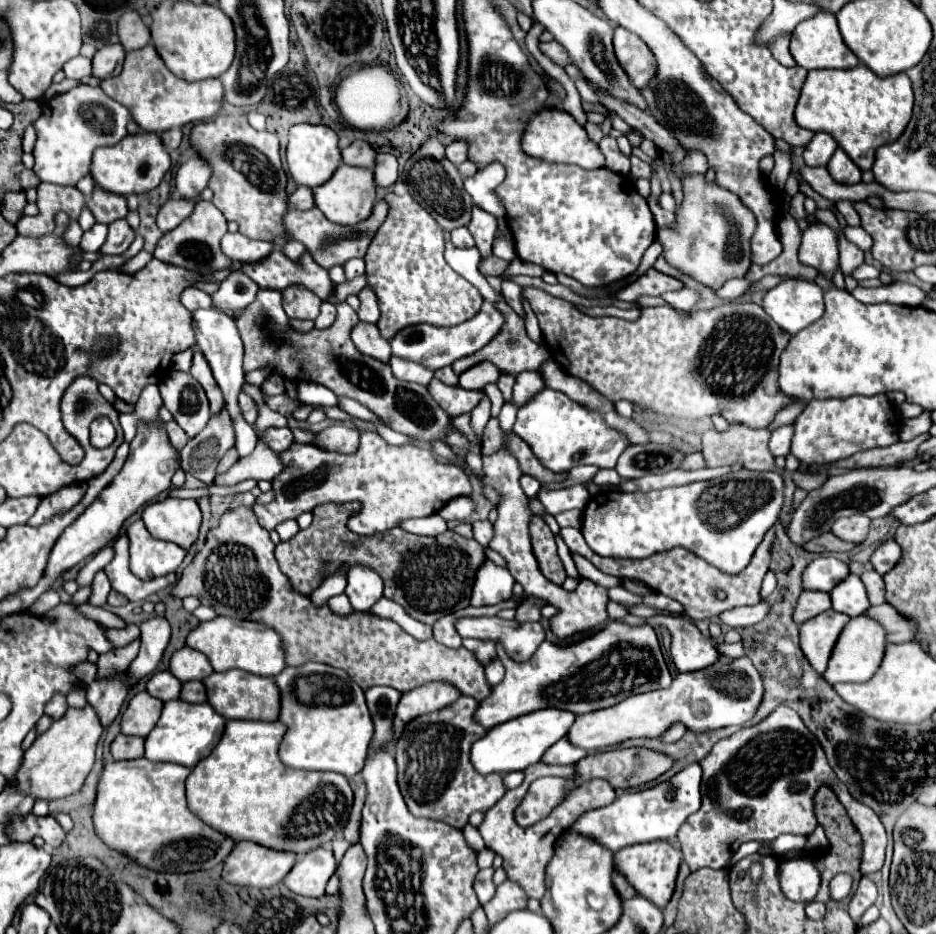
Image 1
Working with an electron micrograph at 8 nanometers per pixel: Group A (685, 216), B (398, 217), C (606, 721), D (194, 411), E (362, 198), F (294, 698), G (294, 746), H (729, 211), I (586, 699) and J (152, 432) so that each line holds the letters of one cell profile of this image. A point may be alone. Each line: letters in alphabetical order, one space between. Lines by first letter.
A H
B
C
D
E
F G
I
J

